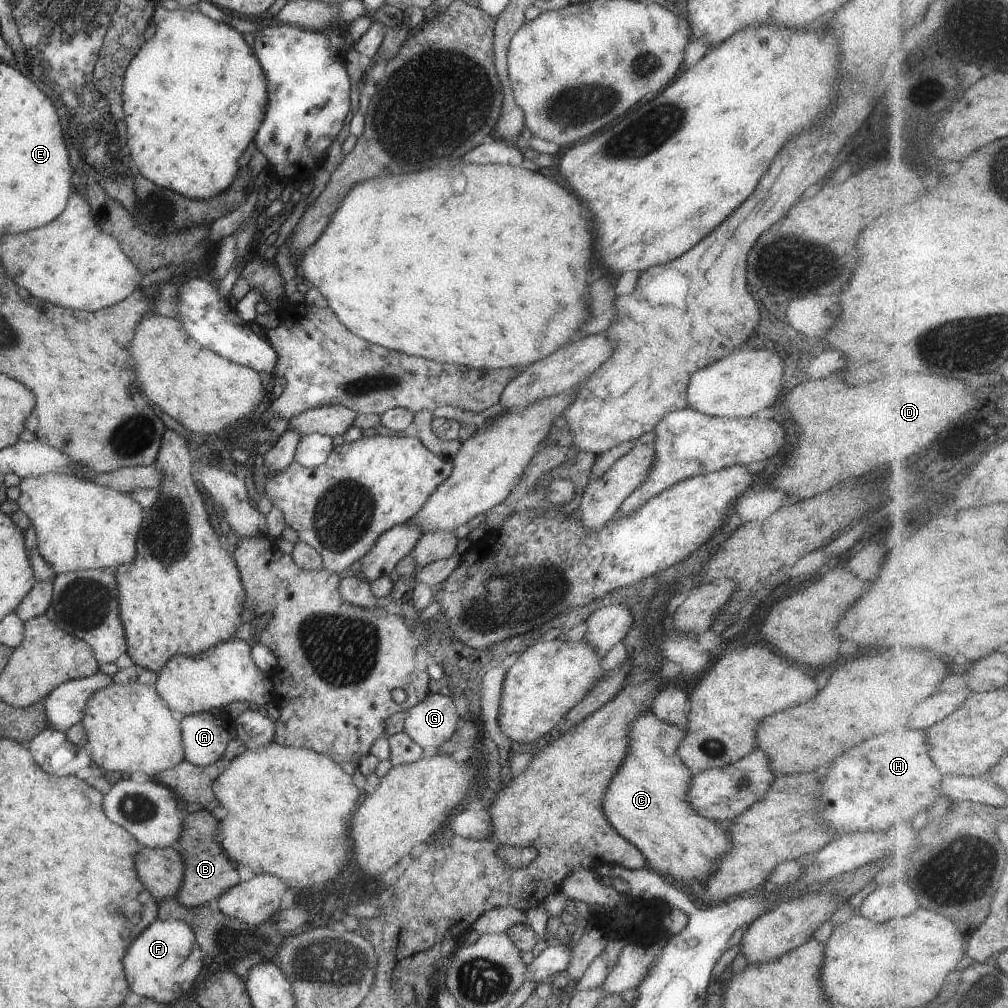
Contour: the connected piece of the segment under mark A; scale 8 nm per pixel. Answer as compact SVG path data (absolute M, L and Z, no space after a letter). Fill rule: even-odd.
M224 708L179 718L184 760L194 765L213 764L224 753L227 743L239 736L234 719Z

